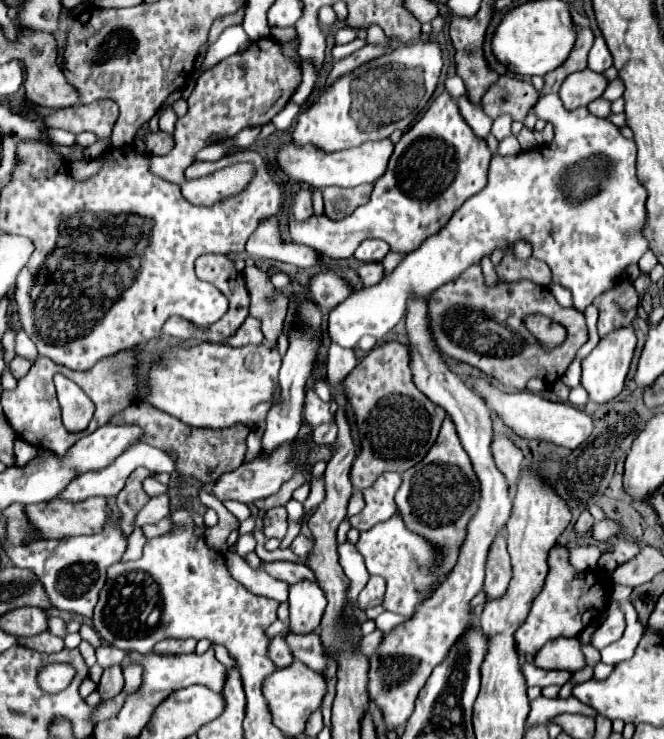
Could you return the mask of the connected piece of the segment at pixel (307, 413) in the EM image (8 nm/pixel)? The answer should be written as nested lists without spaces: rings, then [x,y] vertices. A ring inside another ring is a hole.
[[[306,388],[306,396],[304,396],[304,418],[306,422],[310,422],[312,426],[320,426],[324,422],[332,420],[332,414],[328,410],[328,404],[322,402],[312,388]]]

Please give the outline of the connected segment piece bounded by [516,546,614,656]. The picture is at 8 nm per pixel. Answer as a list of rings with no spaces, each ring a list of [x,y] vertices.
[[[554,546],[550,550],[548,564],[550,564],[550,574],[546,578],[546,584],[540,596],[536,596],[526,622],[516,632],[518,652],[522,656],[536,654],[540,646],[544,646],[552,638],[578,636],[594,618],[600,618],[604,614],[614,588],[610,576],[608,574],[604,576],[604,572],[594,572],[594,570],[578,572],[570,564],[570,550],[566,546]]]

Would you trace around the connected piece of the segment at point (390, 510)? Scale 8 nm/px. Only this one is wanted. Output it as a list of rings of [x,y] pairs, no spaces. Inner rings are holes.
[[[384,472],[374,482],[374,486],[364,490],[366,508],[350,518],[352,528],[356,530],[368,530],[376,526],[378,522],[386,522],[396,514],[394,494],[402,484],[402,476],[398,472]]]

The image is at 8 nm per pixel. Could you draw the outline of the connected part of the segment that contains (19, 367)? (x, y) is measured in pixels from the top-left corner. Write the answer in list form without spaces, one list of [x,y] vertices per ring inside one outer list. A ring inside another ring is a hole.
[[[14,358],[12,362],[10,362],[10,372],[12,372],[12,376],[16,378],[16,380],[20,380],[22,376],[26,376],[26,372],[30,370],[30,362],[28,360],[24,360],[24,358]]]

